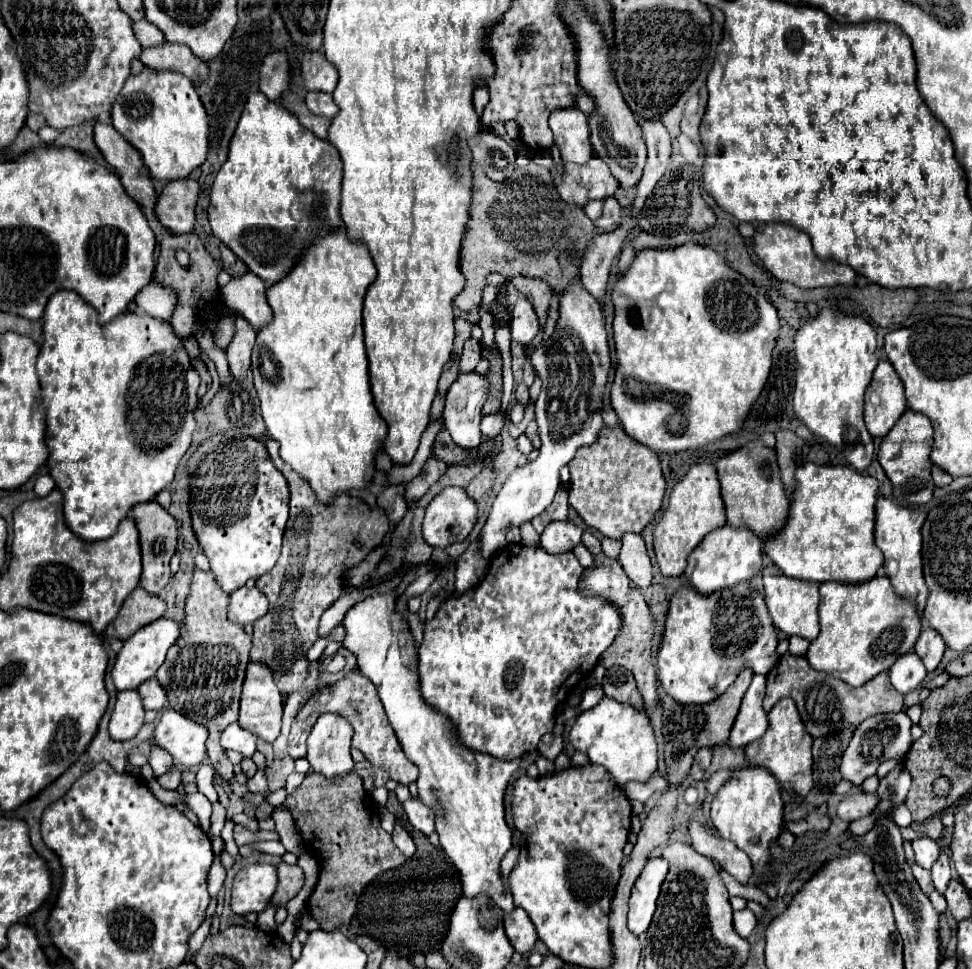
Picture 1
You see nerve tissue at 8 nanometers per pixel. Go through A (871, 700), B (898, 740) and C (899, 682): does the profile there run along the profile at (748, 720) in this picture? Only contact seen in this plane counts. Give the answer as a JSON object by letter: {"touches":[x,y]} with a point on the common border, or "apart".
{"A":{"touches":[764,695]},"B":"apart","C":"apart"}

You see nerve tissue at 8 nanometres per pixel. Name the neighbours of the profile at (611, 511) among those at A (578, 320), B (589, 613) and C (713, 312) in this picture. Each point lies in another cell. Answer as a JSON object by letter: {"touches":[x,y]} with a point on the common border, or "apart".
{"A":{"touches":[585,444]},"B":"apart","C":{"touches":[635,439]}}

